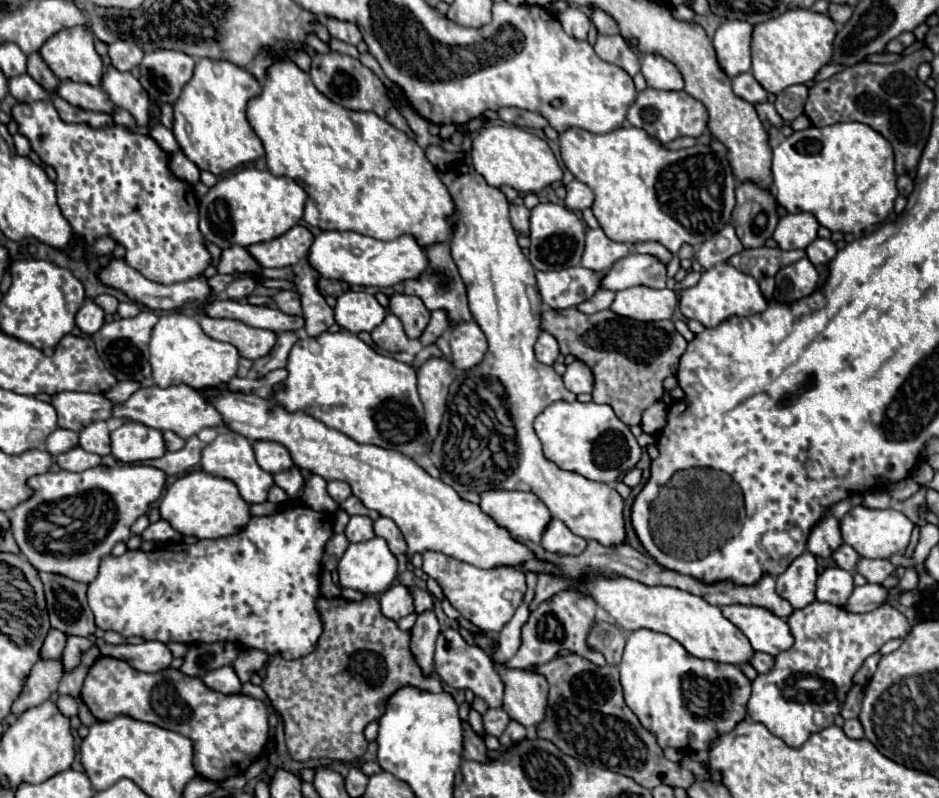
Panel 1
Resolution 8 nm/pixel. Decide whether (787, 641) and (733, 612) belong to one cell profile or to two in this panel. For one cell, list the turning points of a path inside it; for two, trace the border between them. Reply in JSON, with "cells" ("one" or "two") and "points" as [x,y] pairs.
{"cells":"one","points":[[773,621],[758,618],[741,621]]}

